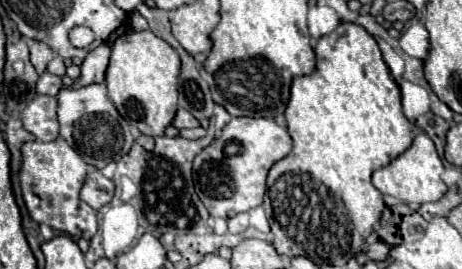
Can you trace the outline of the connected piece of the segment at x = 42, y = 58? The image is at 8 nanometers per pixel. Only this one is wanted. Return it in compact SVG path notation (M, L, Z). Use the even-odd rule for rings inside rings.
M29 39L27 43L29 43L29 51L31 51L31 63L37 69L37 73L43 75L47 69L47 63L53 59L53 51L45 43L39 43L33 39Z

